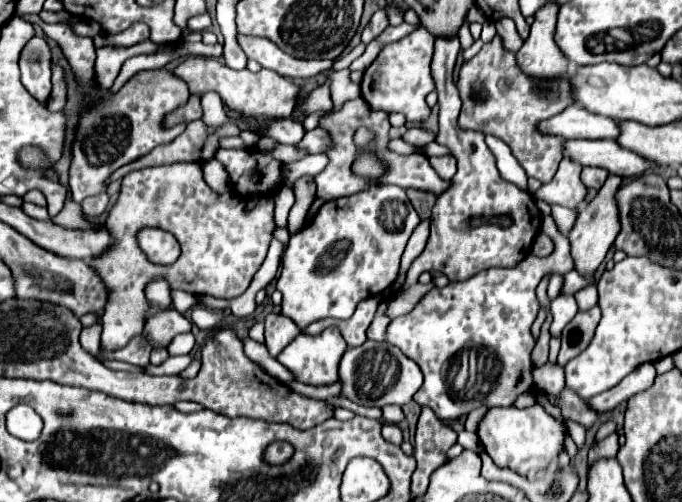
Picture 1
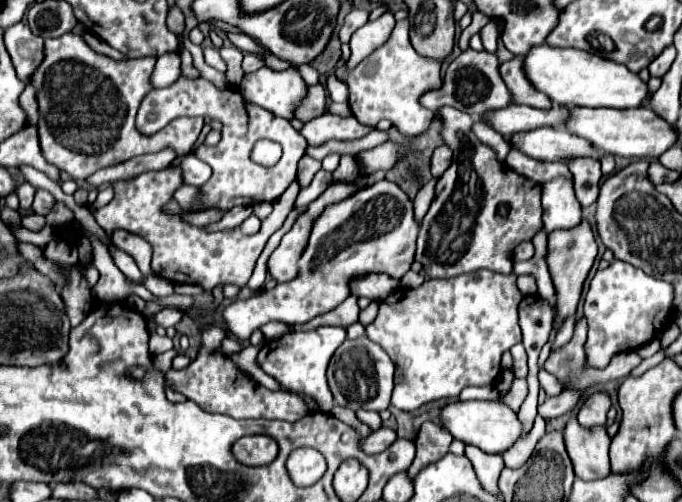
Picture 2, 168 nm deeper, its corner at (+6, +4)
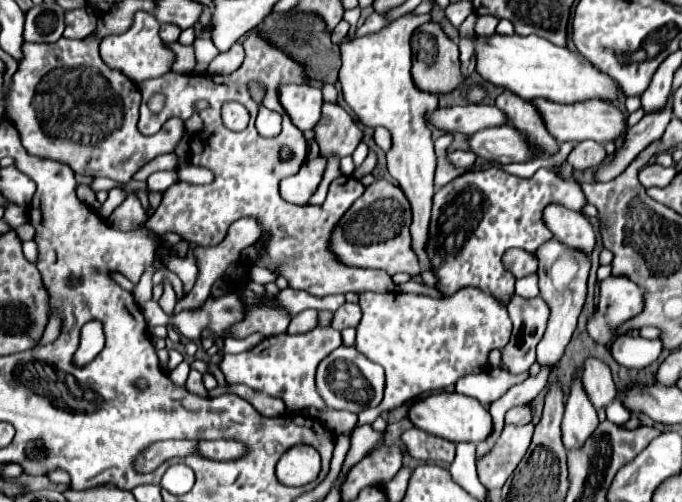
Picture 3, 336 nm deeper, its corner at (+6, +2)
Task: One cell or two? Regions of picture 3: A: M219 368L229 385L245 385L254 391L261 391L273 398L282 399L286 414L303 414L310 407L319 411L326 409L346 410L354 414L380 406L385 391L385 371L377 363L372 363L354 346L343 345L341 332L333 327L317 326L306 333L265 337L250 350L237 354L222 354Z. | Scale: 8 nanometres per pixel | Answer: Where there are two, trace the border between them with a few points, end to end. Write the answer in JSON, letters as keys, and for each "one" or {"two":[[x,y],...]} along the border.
{"A":{"two":[[342,344],[334,348],[317,365],[315,370],[315,388],[327,408]]}}

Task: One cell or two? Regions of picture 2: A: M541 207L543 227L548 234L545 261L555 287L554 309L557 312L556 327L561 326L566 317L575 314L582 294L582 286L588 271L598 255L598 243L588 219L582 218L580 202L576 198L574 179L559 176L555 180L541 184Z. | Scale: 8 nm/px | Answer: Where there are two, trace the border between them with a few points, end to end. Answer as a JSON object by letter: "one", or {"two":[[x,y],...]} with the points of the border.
{"A":{"two":[[583,218],[571,228],[554,229],[547,233]]}}

